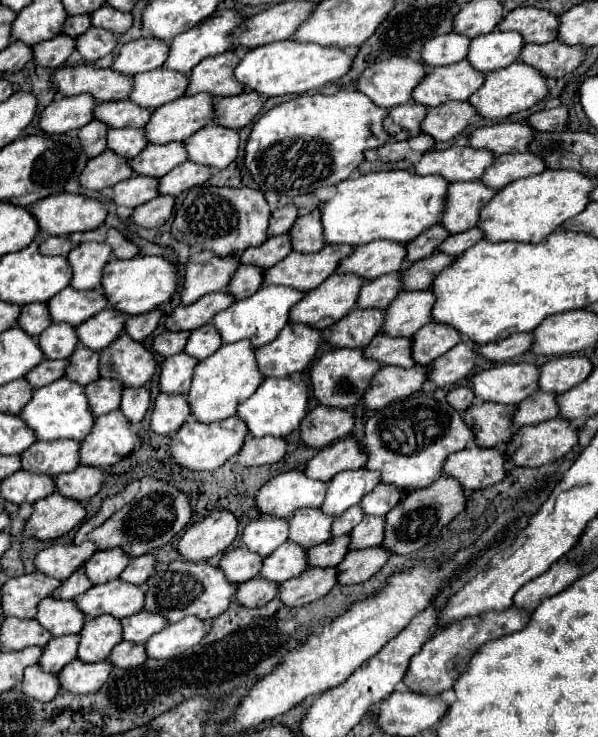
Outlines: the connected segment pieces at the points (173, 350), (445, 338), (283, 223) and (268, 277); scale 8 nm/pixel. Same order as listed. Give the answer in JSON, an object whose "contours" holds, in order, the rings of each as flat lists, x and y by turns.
{"contours":[[[162,332,152,340,152,350,156,354,160,354,162,358,174,356,178,352,182,352,186,338,190,332]],[[430,322,412,336,412,358,416,364,426,366,438,356,446,354,458,342,460,334,456,334,456,330,452,330,450,326,438,326,436,322]],[[284,206,284,208,274,210,270,216,270,224,268,224,268,236,286,234,296,220,296,212,298,212,296,206]],[[324,246,316,254,298,254,290,252,282,262,264,272,262,286,282,284,300,292,308,292,320,286,330,274,336,272,336,266,346,258,354,248,352,246]]]}

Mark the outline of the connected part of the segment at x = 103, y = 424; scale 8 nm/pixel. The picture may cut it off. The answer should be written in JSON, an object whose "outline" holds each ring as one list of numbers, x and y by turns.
{"outline":[[114,410,96,418,92,432,80,444,80,464,108,468,138,448,138,434,120,410]]}

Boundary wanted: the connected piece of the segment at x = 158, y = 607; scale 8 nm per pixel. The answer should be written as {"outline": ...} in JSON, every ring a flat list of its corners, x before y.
{"outline":[[176,560,176,562,170,562,166,568,156,570,152,578,146,580,144,586,146,586,144,610,160,614,170,624,186,616,196,616,200,620,212,620,228,608,236,592,236,584,228,582,226,576,218,568,206,562,188,562,188,560]]}

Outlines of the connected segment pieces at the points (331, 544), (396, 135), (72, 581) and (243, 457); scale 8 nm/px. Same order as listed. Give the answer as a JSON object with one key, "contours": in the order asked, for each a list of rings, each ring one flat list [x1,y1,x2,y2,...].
{"contours":[[[348,536,344,538,330,538,314,548,310,548,308,554,308,566,312,568,332,568,336,566,344,554,348,552]],[[408,102,396,108,388,110,388,116,384,118,384,130,388,134,388,140,408,140,420,132,420,122,426,114,426,106]],[[74,572,68,580,64,580,60,584,60,588,52,594,54,598,60,598,60,600,72,600,76,598,78,594,82,594,84,590,88,590,92,584,88,582,88,578,82,574,82,572]],[[248,438,238,452,236,462,240,466,264,466,274,464,286,454,286,440,282,438]]]}

